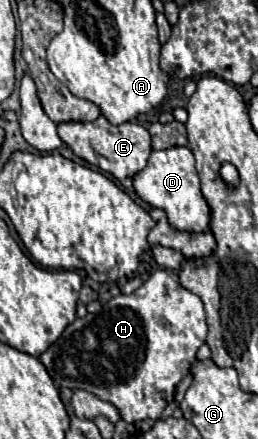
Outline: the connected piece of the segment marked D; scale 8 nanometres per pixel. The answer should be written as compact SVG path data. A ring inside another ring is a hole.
M188 147L152 151L146 169L134 177L134 189L142 201L166 211L170 225L178 231L210 233L210 207L200 189L200 177L194 167L194 155Z

